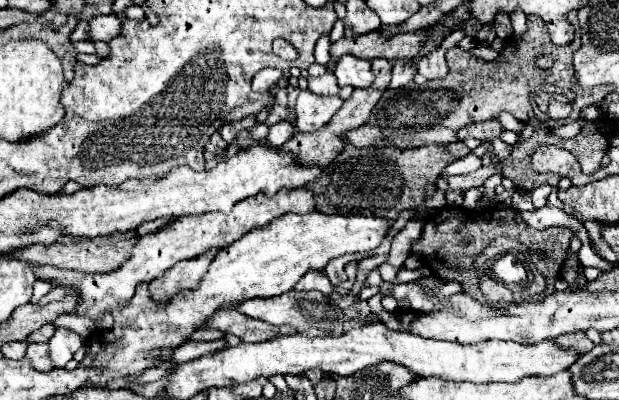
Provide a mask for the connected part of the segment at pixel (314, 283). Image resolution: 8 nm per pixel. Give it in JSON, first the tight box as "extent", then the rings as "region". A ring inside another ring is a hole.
{"extent":[296,270,332,296],"region":[[[310,270],[310,272],[306,272],[300,278],[300,282],[296,284],[296,290],[318,290],[324,296],[332,294],[332,286],[330,286],[330,280],[328,280],[324,270]]]}

